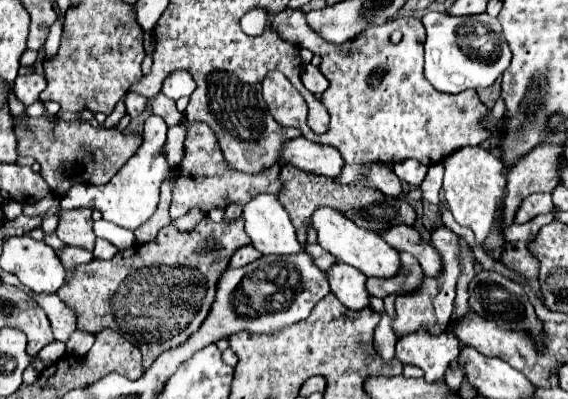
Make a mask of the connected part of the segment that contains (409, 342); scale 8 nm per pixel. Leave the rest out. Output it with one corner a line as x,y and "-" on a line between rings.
419,330
415,334
397,340
395,350
397,360
401,360
403,364
415,364
423,368
425,380
435,382
443,380
443,374
449,368
449,364
457,360
459,340
449,332
433,336
425,330

